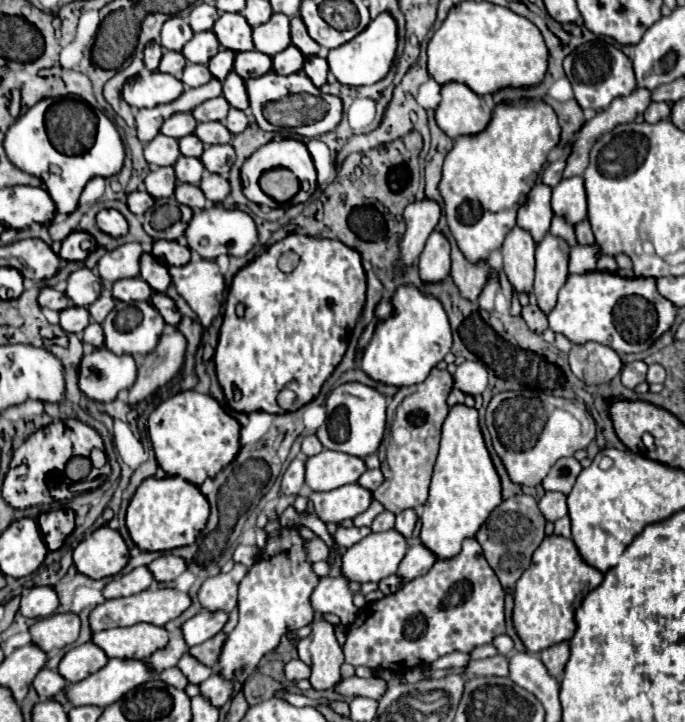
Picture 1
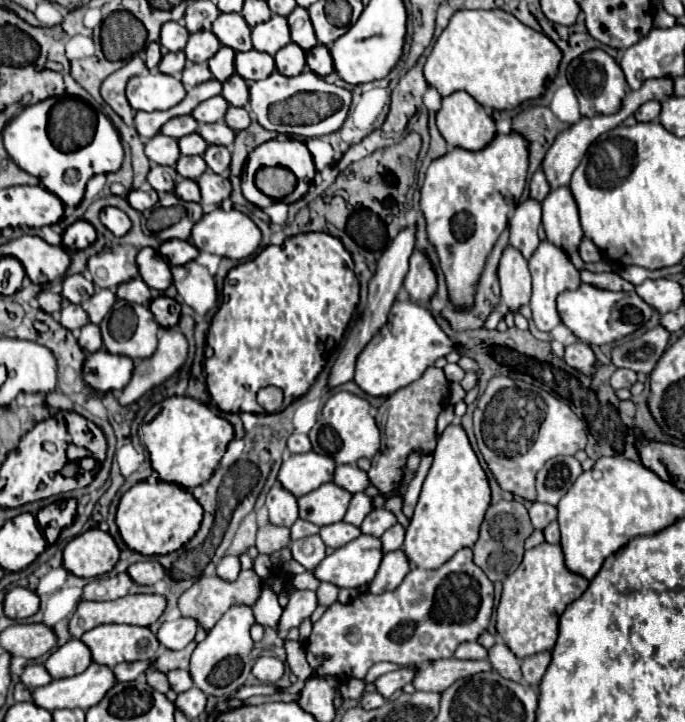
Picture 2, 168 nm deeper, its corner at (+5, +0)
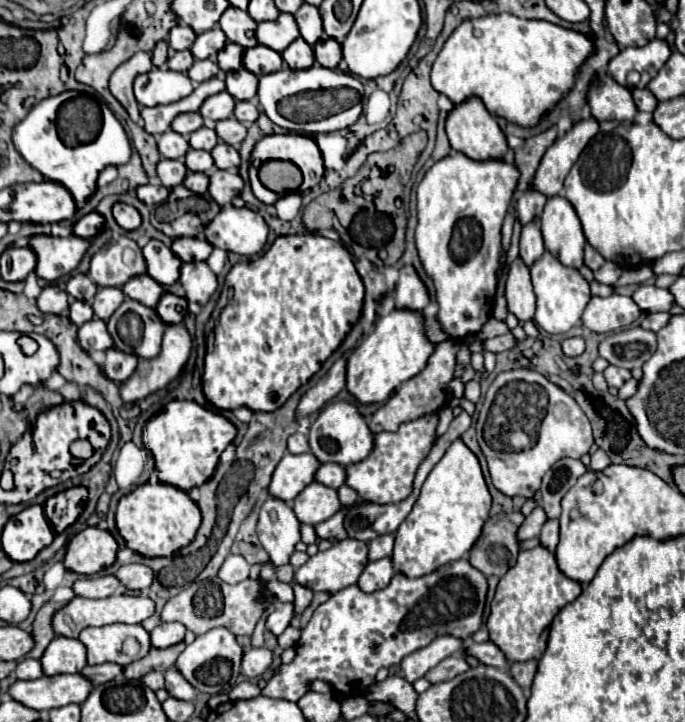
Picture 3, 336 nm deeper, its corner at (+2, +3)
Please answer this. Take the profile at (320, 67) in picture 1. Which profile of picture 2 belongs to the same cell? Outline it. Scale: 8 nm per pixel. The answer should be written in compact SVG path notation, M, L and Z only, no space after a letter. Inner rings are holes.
M317 44L311 48L307 54L307 66L317 74L317 76L327 76L333 72L333 60L329 50L323 44Z

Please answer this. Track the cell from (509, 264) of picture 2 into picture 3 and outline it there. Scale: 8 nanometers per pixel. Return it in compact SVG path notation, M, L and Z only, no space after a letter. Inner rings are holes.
M516 259L510 265L510 273L506 281L506 299L508 299L508 311L514 313L518 321L524 323L534 319L536 297L530 283L530 271L522 259Z

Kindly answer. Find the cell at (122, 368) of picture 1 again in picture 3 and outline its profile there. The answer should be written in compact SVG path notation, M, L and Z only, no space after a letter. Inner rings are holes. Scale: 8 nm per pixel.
M108 349L106 351L106 363L102 365L102 371L108 379L122 383L134 373L136 369L136 357L130 357L130 353L122 353L118 349Z

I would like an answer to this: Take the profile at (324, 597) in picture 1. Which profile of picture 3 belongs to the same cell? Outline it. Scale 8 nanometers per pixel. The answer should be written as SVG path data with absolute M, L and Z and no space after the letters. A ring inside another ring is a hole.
M282 603L280 609L276 609L268 615L266 629L278 637L290 625L292 617L294 617L294 605L292 603Z

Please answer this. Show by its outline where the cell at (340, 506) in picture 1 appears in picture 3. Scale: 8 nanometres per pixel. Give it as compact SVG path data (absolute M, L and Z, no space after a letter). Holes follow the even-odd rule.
M318 481L310 483L296 499L294 499L294 513L300 523L318 525L330 519L336 511L340 511L340 501L336 489L330 489Z

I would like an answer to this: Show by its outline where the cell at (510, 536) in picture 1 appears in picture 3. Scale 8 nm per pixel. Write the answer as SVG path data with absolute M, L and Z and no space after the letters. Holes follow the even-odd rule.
M520 511L490 517L484 523L478 541L470 549L470 565L482 571L486 577L502 577L510 567L514 567L520 549L516 531L522 521L524 515Z

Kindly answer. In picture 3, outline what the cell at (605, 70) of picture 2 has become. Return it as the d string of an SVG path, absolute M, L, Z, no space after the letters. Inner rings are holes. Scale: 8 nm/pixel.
M598 75L596 81L590 85L590 111L598 121L634 121L636 105L632 99L630 89L618 85L610 75Z

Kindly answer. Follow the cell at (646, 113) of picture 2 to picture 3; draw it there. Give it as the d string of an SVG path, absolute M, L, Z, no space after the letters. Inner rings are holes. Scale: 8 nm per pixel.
M634 87L634 89L632 89L632 95L634 95L634 103L636 103L638 111L648 111L648 113L652 113L652 111L656 109L656 105L658 105L656 97L654 97L648 89L638 89L638 87Z

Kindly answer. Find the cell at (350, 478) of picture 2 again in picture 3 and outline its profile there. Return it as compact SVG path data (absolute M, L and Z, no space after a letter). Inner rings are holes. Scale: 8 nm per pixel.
M326 463L326 465L320 465L320 467L318 467L318 473L314 473L314 479L320 481L322 485L326 485L326 487L338 489L340 485L344 485L346 473L344 473L344 467L342 467L342 465Z

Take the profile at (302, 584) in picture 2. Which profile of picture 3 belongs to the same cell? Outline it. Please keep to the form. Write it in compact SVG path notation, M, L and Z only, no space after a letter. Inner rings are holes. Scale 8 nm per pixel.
M294 583L294 595L296 595L294 613L296 613L296 617L298 617L298 615L302 615L302 611L310 605L314 593L312 593L308 587L302 587L302 585L296 585L296 583Z

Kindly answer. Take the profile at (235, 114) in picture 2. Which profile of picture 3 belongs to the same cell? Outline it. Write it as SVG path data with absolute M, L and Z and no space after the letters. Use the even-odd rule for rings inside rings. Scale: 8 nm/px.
M238 101L236 103L236 109L234 109L234 117L246 125L254 123L258 119L260 111L250 103L250 101Z

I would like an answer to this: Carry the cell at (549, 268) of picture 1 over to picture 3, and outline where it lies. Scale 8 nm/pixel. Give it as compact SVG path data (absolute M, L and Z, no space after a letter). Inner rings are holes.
M548 251L530 267L532 273L532 285L536 293L536 317L534 323L542 327L544 331L556 335L566 333L574 325L580 323L582 311L590 301L590 285L588 281L572 267L564 267L554 255Z

